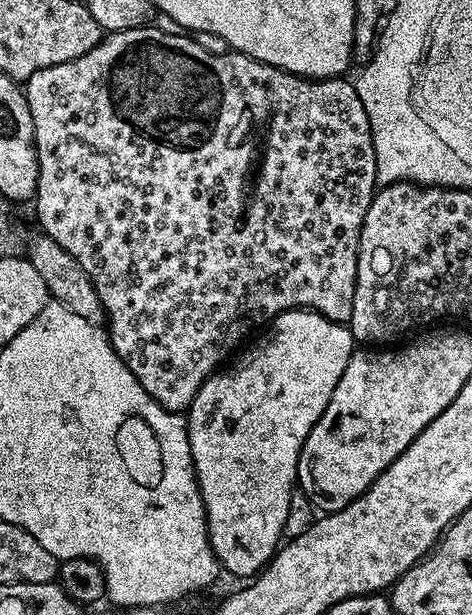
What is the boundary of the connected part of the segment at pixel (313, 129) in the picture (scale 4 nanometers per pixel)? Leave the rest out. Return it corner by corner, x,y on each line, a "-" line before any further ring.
146,26
128,28
122,32
110,32
91,50
87,50
87,54
83,54
71,62
63,62
59,66
47,66
47,70
39,70
35,74
31,74
29,80
24,81
23,91
27,106
31,110
33,141
37,147
37,161
39,162
35,203
37,203
37,220
41,223
40,231
44,235
55,238
55,242
59,242
59,246
63,246
63,250
67,250
67,254
71,254
71,258
75,258
75,262
79,262
79,266
83,266
83,270
87,270
87,274
95,286
95,294
99,294
99,302
105,307
107,331
115,354
119,354
119,358
127,366
127,370
131,370
131,374
135,374
139,386
143,386
143,390
147,390
147,394
151,394
151,398
155,398
155,402
163,405
168,412
184,413
188,409
189,403
195,398
202,382
218,371
242,347
241,339
252,328
258,327
257,329
260,329
262,326
268,325
280,312
286,312
292,308
307,308
310,312
323,314
327,319
334,320
337,324
348,325
351,318
351,306
355,302
357,251
359,250
361,227
365,221
369,203
373,200
374,191
378,187
378,182
375,146
373,145
373,136
369,133
367,110
363,110
363,102
359,102
356,83
352,79
345,79
349,78
297,76
294,72
276,68
267,62
259,62
255,58
232,50
223,54
211,54
207,50
203,50
203,46
199,46
199,42
195,42
192,35
176,36
163,33
154,26

